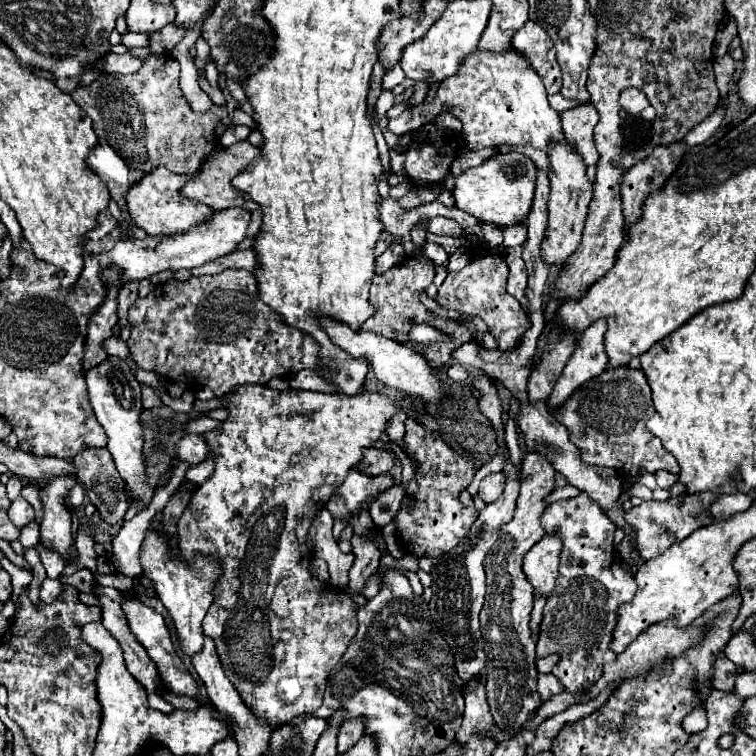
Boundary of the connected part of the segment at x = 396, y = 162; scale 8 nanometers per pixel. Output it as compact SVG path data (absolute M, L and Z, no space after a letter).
M400 149L390 150L391 171L397 173L404 168L405 152Z

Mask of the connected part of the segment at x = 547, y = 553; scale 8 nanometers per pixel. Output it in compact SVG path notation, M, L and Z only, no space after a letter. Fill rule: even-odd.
M546 534L524 556L524 574L528 582L534 586L536 594L548 596L554 590L558 578L560 550L562 550L562 538Z

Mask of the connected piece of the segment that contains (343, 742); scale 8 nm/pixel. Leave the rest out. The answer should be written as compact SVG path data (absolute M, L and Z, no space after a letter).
M346 720L338 730L338 754L344 754L362 738L362 720Z

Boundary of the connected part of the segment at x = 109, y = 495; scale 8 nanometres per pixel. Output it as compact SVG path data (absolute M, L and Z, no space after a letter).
M88 448L88 450L82 450L72 462L78 468L78 482L84 486L86 496L96 506L96 512L100 514L100 518L110 526L120 524L128 510L128 498L126 498L124 482L118 476L118 470L114 468L110 452L106 448Z

